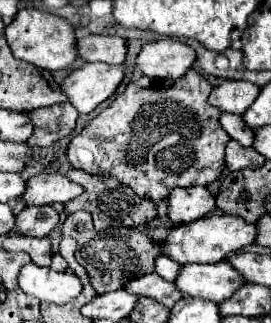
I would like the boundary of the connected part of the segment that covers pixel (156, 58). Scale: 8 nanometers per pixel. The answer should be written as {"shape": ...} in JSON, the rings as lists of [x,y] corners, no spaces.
{"shape":[[[157,40],[143,46],[137,68],[149,78],[181,78],[195,62],[195,50],[179,40]]]}

